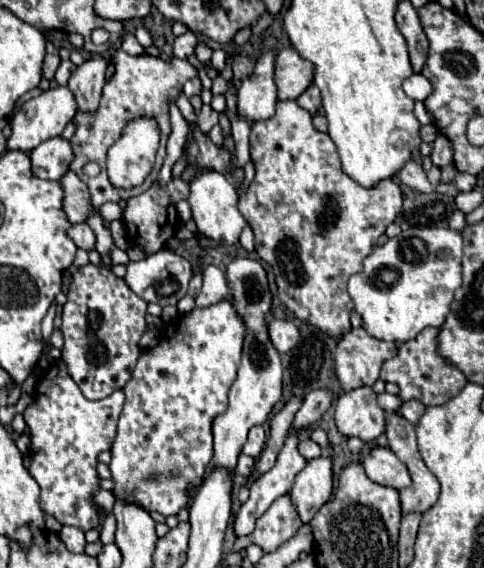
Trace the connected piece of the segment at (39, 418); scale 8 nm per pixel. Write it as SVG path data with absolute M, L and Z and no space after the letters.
M52 361L50 367L46 369L44 377L40 379L36 387L36 399L34 403L24 411L24 421L30 429L30 439L32 439L32 463L30 463L30 475L36 479L36 483L42 489L42 499L40 507L46 515L54 517L62 525L74 525L82 531L90 531L98 527L100 523L100 509L94 503L94 493L100 489L100 477L96 473L98 465L98 453L104 449L110 449L114 437L116 437L116 421L120 417L124 405L124 393L114 391L112 395L104 399L90 401L82 395L80 387L74 383L70 377L64 361Z

